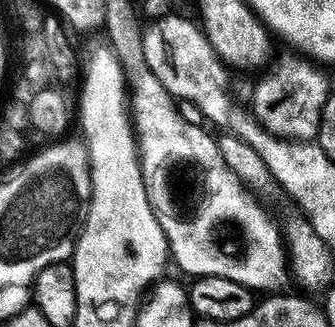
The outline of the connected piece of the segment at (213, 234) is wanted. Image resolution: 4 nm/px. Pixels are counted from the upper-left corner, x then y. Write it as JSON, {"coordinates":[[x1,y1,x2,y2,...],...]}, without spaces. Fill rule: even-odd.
{"coordinates":[[124,20,124,24,120,24,120,28,104,28,106,38,109,39,109,47,112,47,115,50,117,58,120,60,120,64,124,68,124,73,129,80,130,92,132,95,132,117,133,123,137,130,137,143,140,150,141,163,144,170,144,185,148,191,148,201,151,202,152,208,156,212,156,217,158,222,162,226,164,231,164,237,168,240,168,250,171,256,171,259,174,261,174,264,177,264,184,272,189,272,189,277,199,278,201,276,221,276,222,278,230,278,234,282,238,282,242,286,255,290,260,294,276,294,281,290,287,289,284,288,290,281,290,260,286,255,286,240,282,235,282,228,279,228,278,225,272,221,272,216,263,208,262,205,256,201,256,196,251,187,246,184,243,180,240,180,238,174,226,166,226,158,222,156,222,152,218,150,217,142,215,137,212,134,208,134,202,127,188,122,180,113,177,112,175,106,175,99,169,95,165,90,165,87,159,82,157,76,149,68,149,64,145,61,145,50,144,46,146,43,144,32,141,32,141,23,140,20],[224,224,236,224,236,228,240,233,236,236,236,244,220,244,224,240]]}

